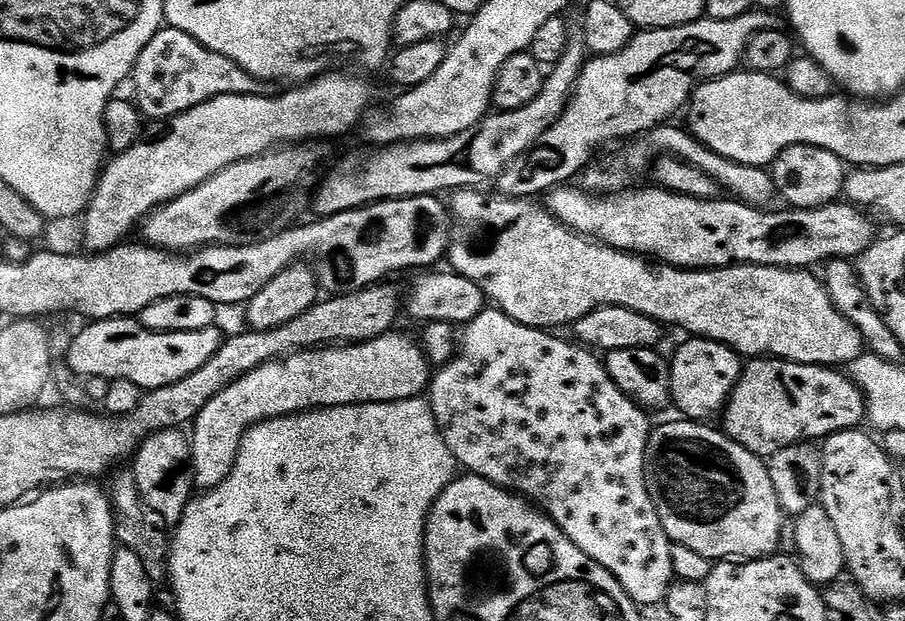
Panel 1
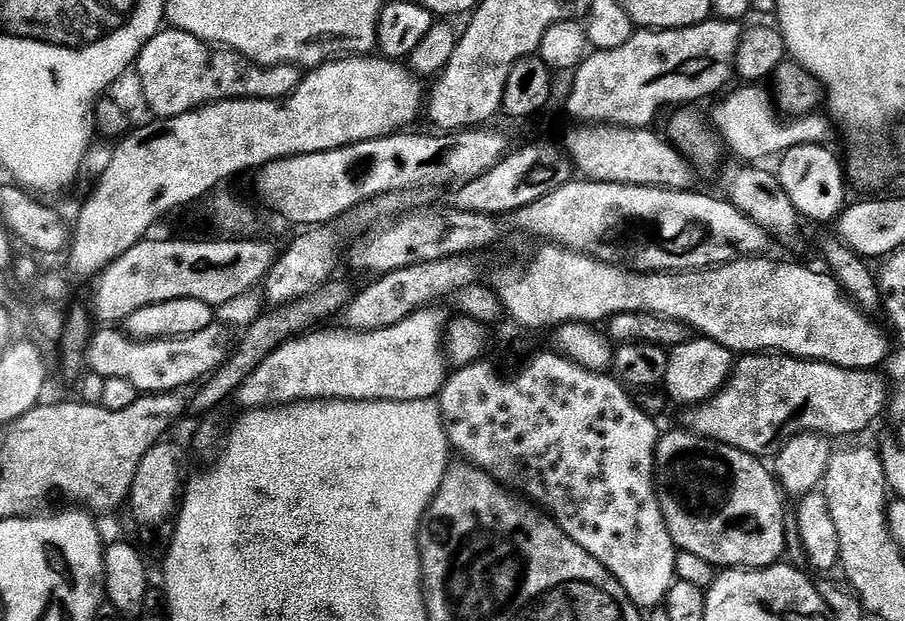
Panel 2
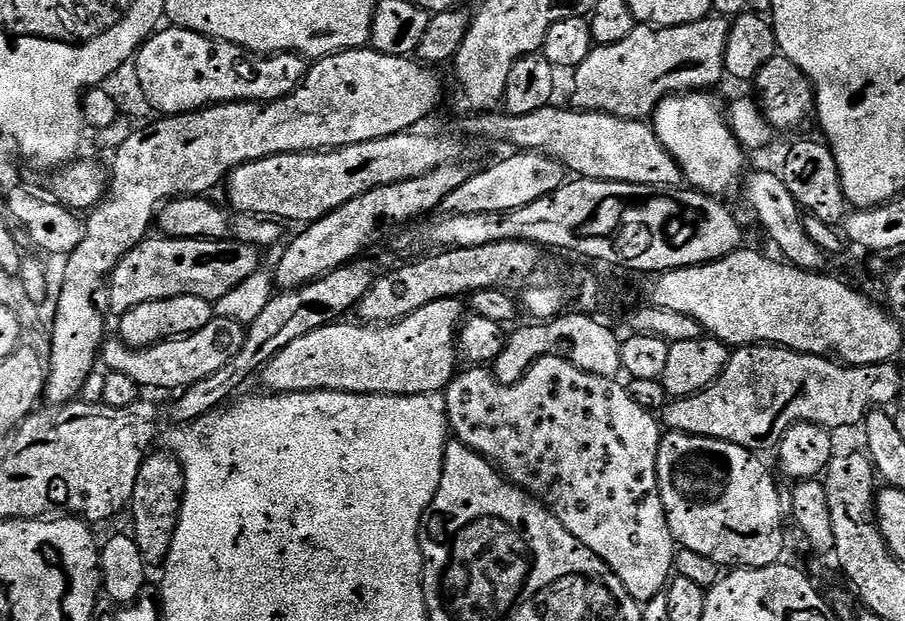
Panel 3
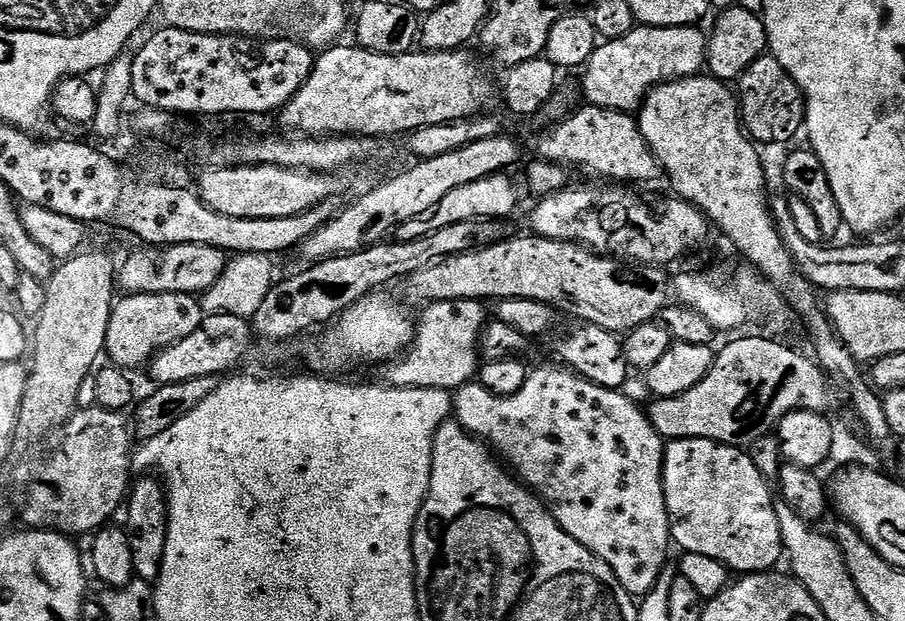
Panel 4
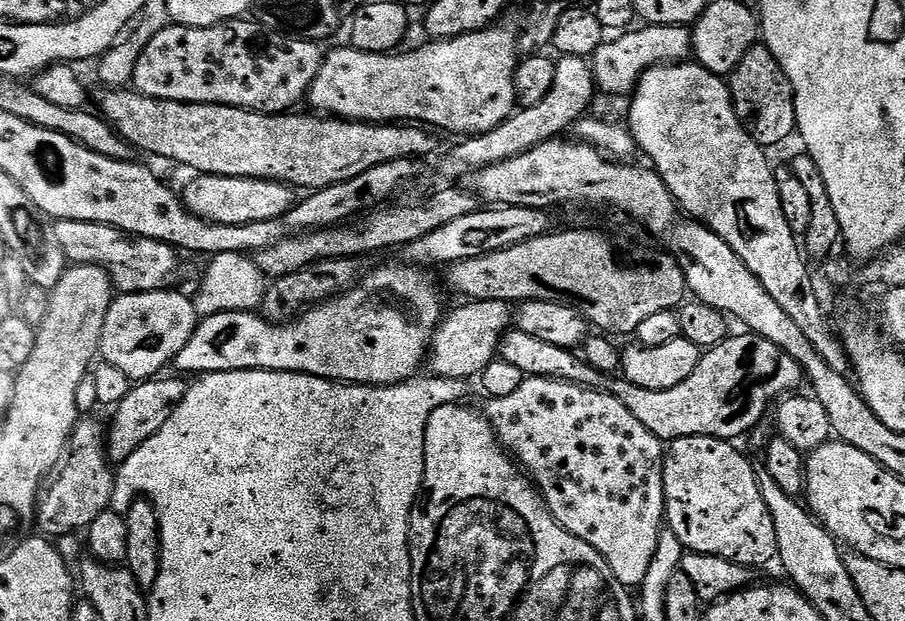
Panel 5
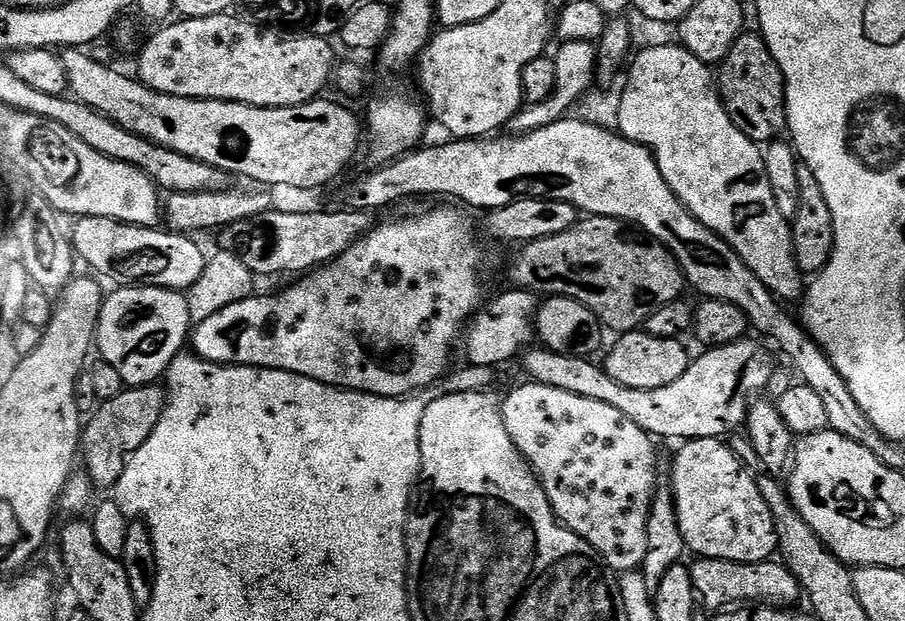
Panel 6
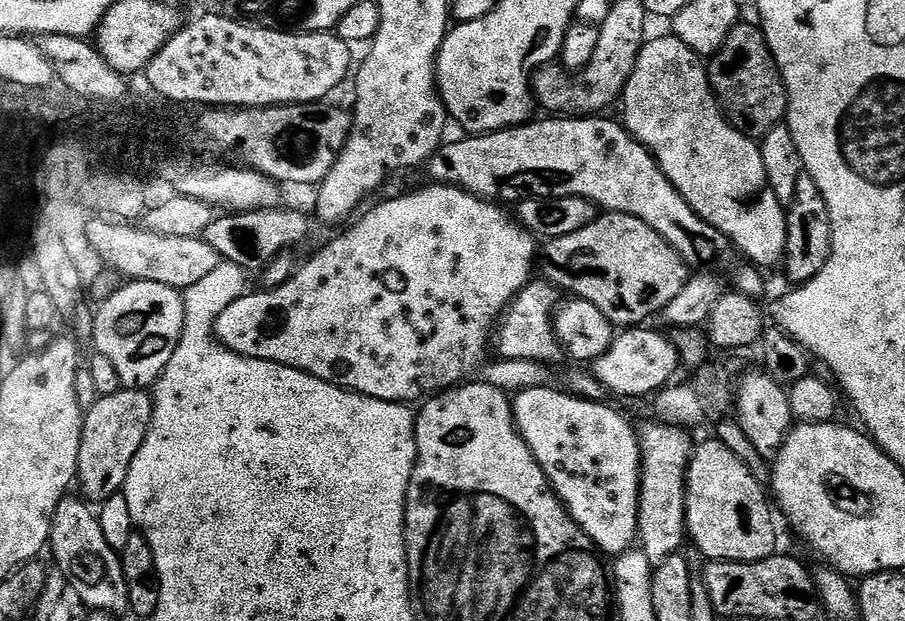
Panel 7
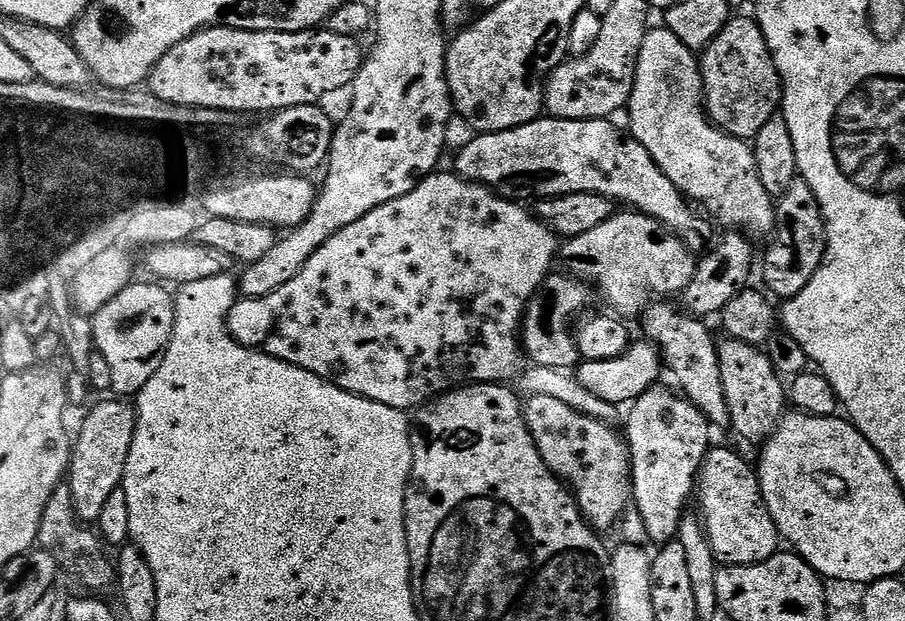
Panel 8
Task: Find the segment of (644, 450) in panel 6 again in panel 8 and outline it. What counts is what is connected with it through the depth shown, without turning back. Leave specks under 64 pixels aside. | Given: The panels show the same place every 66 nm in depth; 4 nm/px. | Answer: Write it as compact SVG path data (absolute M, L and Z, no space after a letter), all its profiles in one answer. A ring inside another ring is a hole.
M530 396L527 397L526 403L523 405L524 421L530 430L530 434L534 438L534 446L538 446L538 454L542 454L542 462L546 462L546 466L552 471L552 475L557 476L560 483L565 485L569 492L576 497L576 505L579 506L580 512L584 515L584 519L596 529L597 532L607 533L607 528L615 529L620 524L622 517L625 515L626 509L630 504L632 494L632 461L628 459L628 445L625 437L619 431L612 429L611 423L596 420L593 416L582 414L578 410L574 410L570 406L566 406L566 402L558 402L558 398L553 396Z

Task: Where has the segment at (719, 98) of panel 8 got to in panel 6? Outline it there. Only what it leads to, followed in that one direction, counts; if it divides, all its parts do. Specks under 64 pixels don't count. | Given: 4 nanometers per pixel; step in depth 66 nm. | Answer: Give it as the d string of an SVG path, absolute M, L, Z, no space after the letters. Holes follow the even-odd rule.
M748 30L738 38L738 42L734 42L730 54L719 65L718 87L734 126L738 126L746 138L767 146L785 135L788 127L788 99L784 89L784 75L774 54L770 54L763 36Z

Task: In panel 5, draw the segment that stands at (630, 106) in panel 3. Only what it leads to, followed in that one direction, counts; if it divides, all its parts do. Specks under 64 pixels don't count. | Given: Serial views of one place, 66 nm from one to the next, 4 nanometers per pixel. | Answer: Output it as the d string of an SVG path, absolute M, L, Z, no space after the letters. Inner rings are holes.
M675 24L640 27L644 28L637 27L617 35L612 41L609 39L591 55L592 72L596 75L596 87L601 93L627 97L636 91L640 76L655 64L684 62L692 56L692 33L687 27Z

